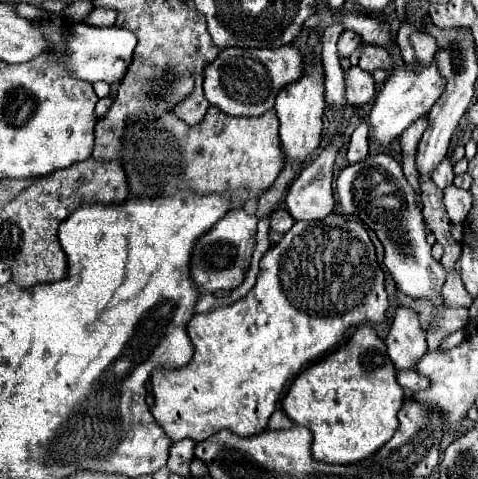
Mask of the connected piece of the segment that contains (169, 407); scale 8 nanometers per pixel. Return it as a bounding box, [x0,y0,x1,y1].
[152,214,388,442]

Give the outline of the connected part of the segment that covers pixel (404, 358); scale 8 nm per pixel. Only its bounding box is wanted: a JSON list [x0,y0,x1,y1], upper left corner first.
[384,308,428,370]

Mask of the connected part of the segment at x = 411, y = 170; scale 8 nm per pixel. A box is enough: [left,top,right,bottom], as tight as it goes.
[400,114,428,209]

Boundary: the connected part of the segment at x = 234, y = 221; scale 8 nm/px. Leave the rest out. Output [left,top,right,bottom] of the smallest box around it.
[190,208,258,294]

